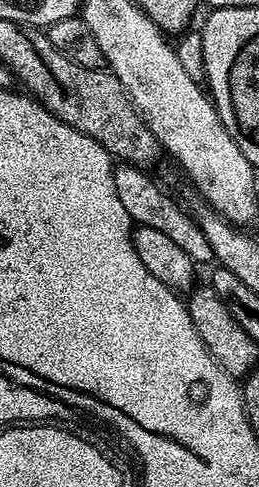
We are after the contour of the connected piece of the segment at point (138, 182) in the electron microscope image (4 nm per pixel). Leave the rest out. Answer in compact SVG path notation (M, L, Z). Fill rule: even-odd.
M117 165L113 168L115 193L119 193L119 201L123 201L123 209L127 209L129 218L134 224L159 229L159 233L171 237L171 241L175 241L175 245L179 245L179 249L183 249L183 253L187 253L187 257L191 257L194 263L212 264L214 262L213 250L207 237L203 237L196 218L192 214L189 216L159 184L152 183L145 175L148 174L142 168L132 165Z

